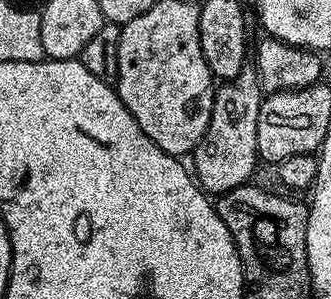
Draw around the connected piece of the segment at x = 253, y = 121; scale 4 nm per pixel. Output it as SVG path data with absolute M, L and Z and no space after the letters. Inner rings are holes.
M246 68L239 72L239 76L228 79L224 84L216 87L213 95L213 111L209 127L205 133L205 139L197 145L191 155L191 170L202 190L210 196L226 194L228 190L234 190L246 185L253 174L253 169L259 166L257 153L257 129L259 128L259 108L263 91L257 83L256 69Z

